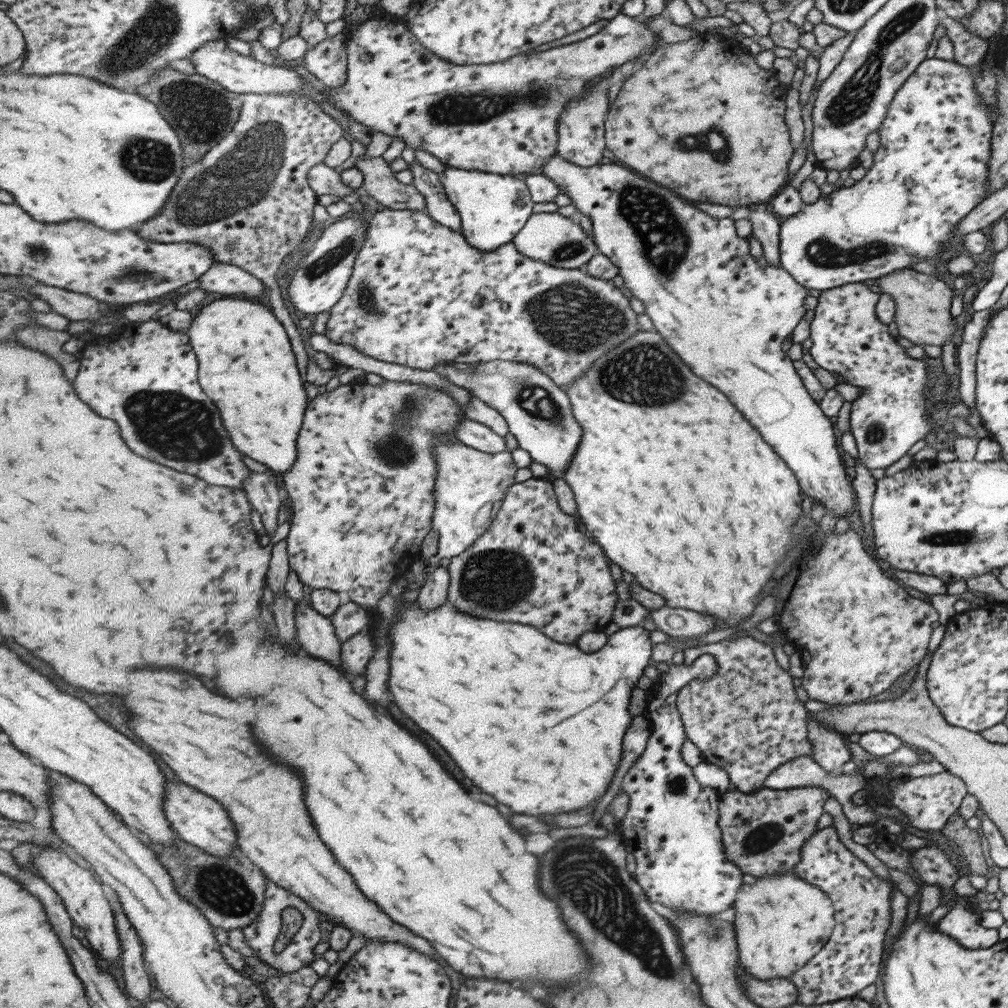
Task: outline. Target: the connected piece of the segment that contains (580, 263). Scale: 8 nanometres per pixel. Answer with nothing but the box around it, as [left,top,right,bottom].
[512,211,601,269]

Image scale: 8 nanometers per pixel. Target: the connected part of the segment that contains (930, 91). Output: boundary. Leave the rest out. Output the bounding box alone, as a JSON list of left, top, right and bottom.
[778,57,992,291]

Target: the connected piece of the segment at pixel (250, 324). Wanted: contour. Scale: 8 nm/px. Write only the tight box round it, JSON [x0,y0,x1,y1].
[187,296,309,476]

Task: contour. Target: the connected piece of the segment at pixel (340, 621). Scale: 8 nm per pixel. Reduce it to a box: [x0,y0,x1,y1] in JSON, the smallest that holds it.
[331,601,369,643]

